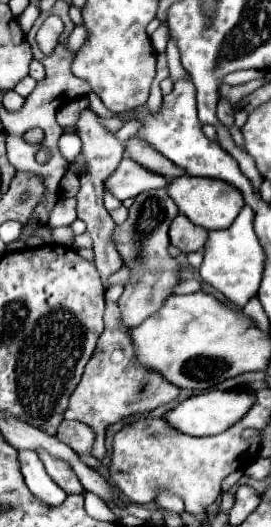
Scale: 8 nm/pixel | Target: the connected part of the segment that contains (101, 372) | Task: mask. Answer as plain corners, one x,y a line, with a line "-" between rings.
105,299
105,331
101,333
95,353
85,365
83,379
73,391
69,399
69,407
65,411
65,419
87,423
95,431
95,443
91,449
91,455
97,459
105,457
105,427
107,425
117,423
123,417
129,417
135,413
153,411
155,407
173,401
181,391
177,385
169,383
163,375
157,375
157,371
131,363
131,357
137,357
137,355
133,353
135,345
129,333
131,329
123,325
117,301

